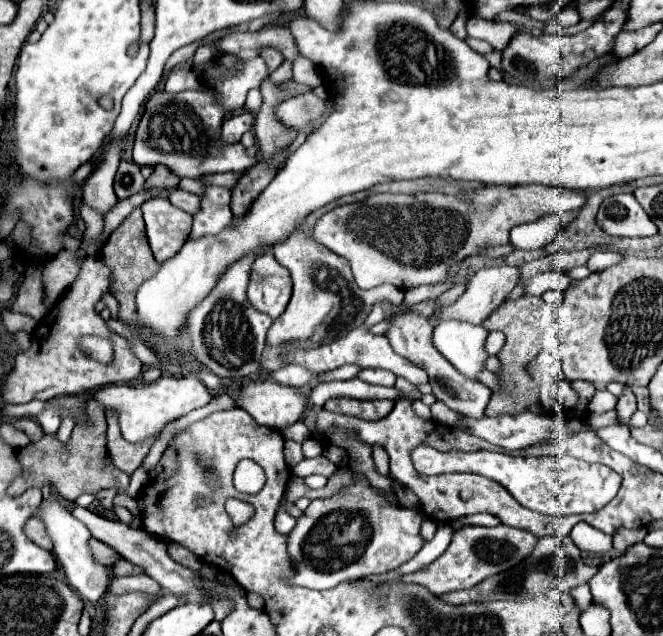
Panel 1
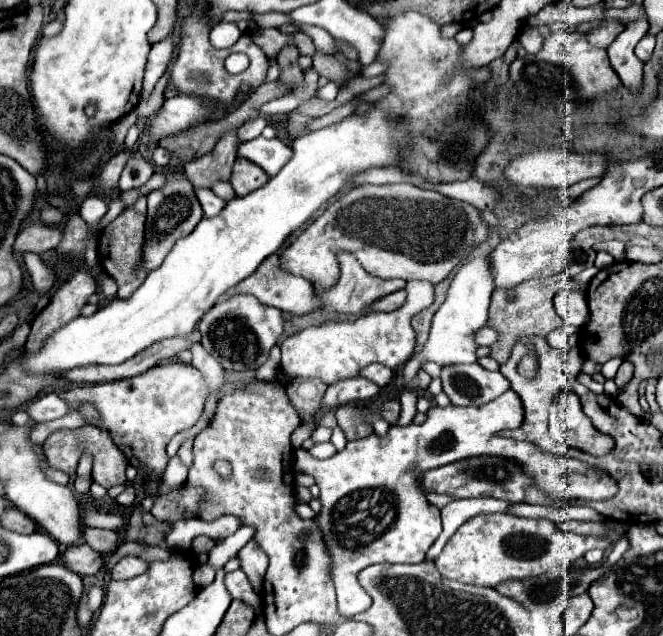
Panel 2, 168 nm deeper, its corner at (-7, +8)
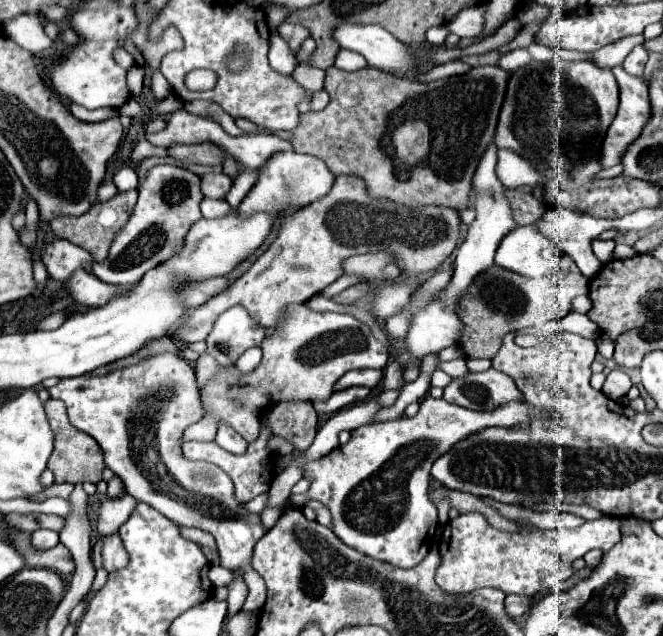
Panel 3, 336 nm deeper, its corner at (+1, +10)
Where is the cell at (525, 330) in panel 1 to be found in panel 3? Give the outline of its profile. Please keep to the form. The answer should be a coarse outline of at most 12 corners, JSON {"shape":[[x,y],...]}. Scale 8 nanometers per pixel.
{"shape":[[494,264],[460,298],[468,358],[564,318],[582,274],[526,278]]}

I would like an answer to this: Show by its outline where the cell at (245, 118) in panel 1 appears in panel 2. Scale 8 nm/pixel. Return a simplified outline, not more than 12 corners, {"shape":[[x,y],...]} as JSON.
{"shape":[[224,132],[210,154],[184,166],[190,182],[228,180],[240,140]]}

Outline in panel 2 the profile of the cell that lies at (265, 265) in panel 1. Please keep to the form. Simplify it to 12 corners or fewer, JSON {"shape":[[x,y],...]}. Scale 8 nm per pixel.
{"shape":[[268,256],[232,292],[254,294],[288,314],[316,308],[312,284]]}

